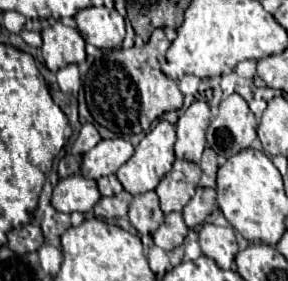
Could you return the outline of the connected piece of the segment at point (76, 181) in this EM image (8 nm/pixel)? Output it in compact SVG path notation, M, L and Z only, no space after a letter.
M69 176L59 180L53 190L51 202L57 210L71 214L71 212L89 212L97 200L101 198L95 180L87 180L83 176Z

